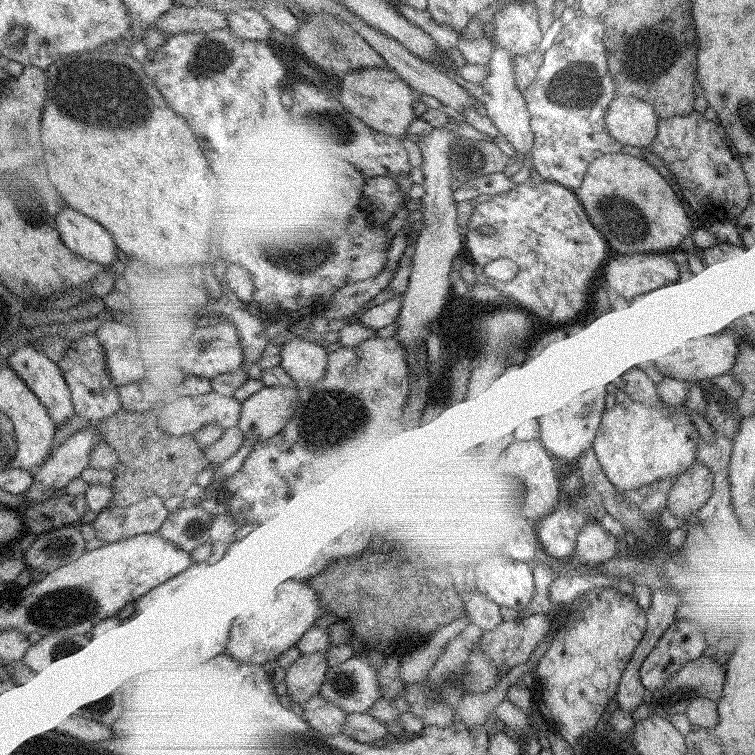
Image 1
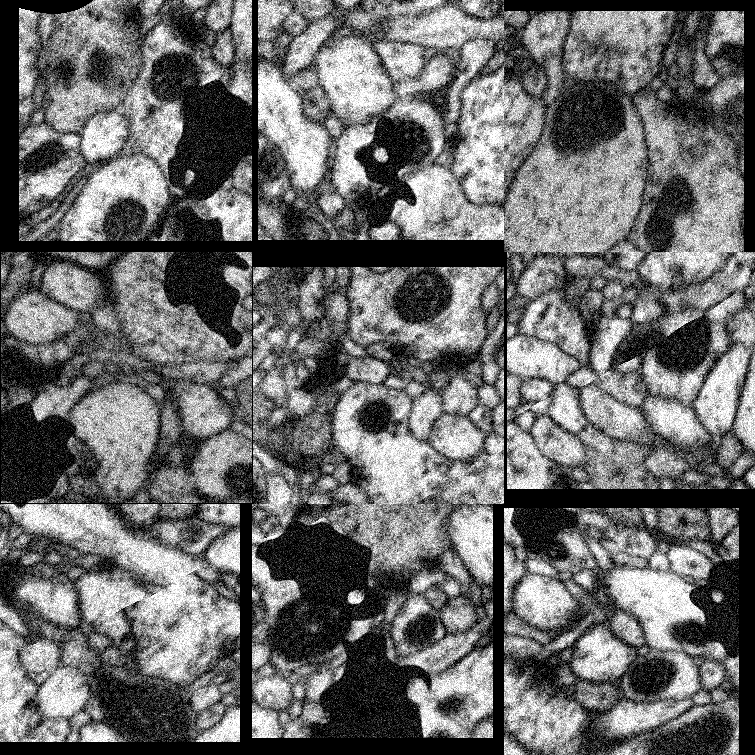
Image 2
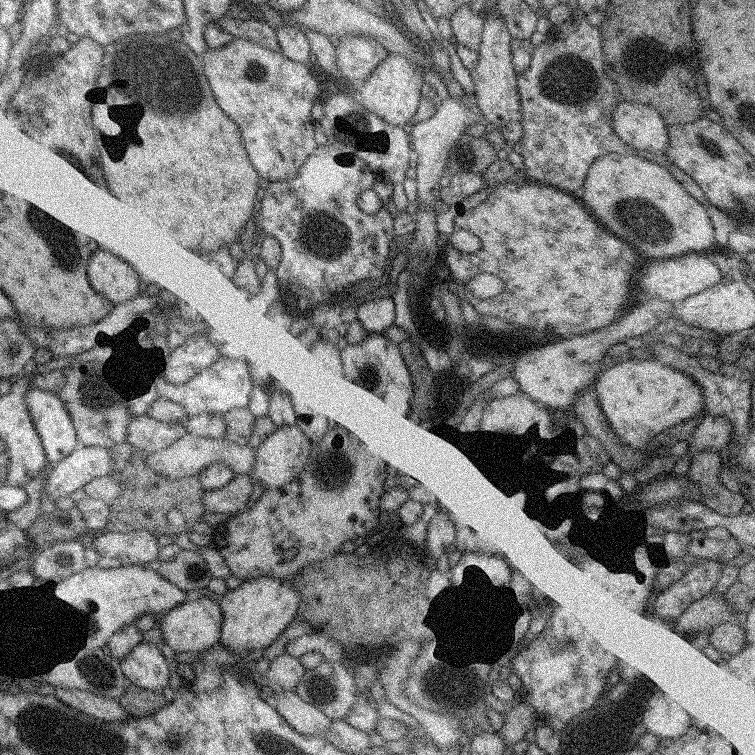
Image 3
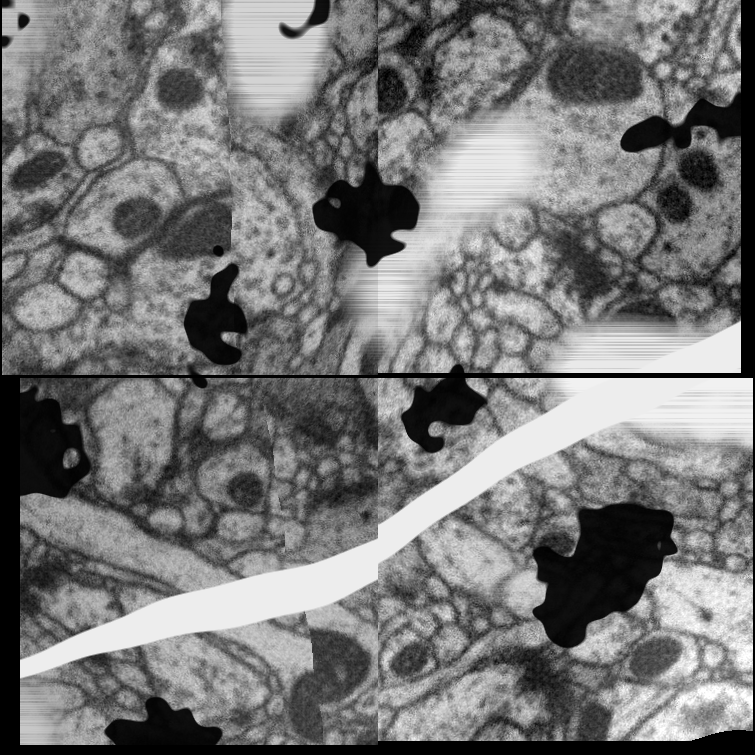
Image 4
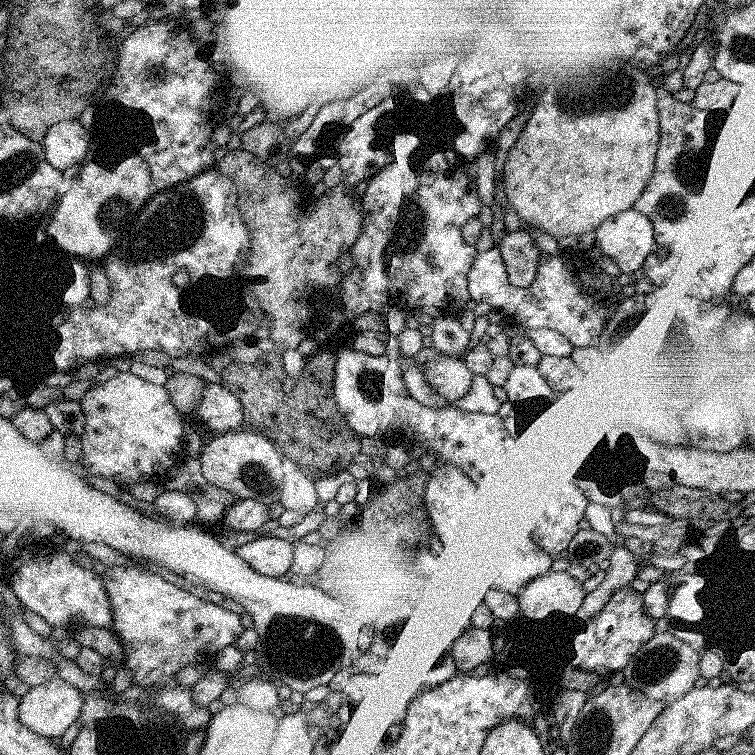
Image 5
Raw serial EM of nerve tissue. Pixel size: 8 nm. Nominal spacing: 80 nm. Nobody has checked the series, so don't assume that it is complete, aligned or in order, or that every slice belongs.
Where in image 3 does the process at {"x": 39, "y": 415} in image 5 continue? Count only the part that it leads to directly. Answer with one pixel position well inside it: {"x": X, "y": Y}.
{"x": 710, "y": 434}

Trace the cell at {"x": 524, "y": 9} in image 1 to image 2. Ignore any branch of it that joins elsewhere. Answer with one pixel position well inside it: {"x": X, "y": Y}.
{"x": 218, "y": 16}

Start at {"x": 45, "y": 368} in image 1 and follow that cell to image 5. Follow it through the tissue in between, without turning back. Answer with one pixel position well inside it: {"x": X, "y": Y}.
{"x": 720, "y": 425}

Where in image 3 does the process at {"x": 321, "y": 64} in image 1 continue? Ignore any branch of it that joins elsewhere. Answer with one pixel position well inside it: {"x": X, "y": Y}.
{"x": 355, "y": 58}

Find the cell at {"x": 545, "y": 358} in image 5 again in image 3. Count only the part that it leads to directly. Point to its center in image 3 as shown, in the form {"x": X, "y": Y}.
{"x": 145, "y": 433}

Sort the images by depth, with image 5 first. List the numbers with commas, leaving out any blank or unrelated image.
5, 4, 2, 3, 1

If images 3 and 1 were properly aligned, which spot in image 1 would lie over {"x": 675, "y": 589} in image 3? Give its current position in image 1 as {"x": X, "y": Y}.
{"x": 654, "y": 656}

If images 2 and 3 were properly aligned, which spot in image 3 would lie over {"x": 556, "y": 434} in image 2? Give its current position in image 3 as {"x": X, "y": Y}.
{"x": 226, "y": 489}

